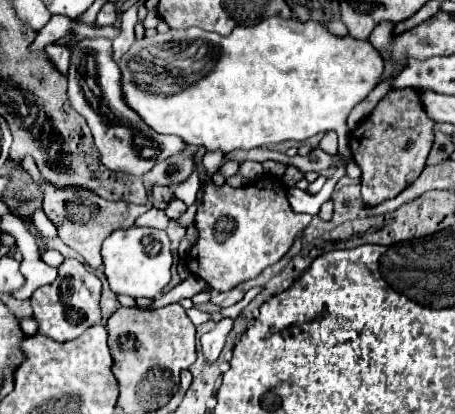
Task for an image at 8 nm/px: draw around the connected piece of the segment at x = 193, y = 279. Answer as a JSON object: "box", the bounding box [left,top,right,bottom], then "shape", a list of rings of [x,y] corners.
{"box":[137,274,209,310],"shape":[[[189,274],[189,278],[185,278],[179,286],[175,286],[173,290],[169,290],[167,294],[163,294],[161,298],[155,298],[149,306],[137,306],[137,308],[143,308],[143,310],[155,310],[159,306],[167,306],[171,302],[177,302],[181,298],[191,298],[195,296],[197,292],[203,292],[203,290],[209,290],[205,282],[201,282],[201,278]]]}

